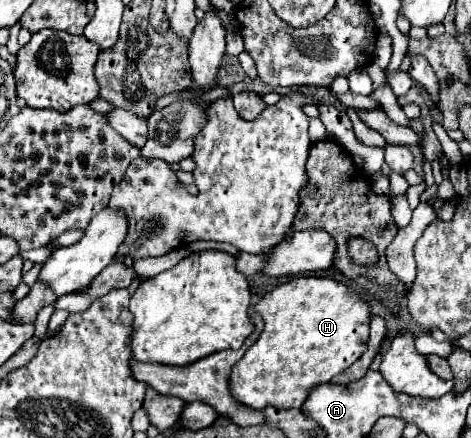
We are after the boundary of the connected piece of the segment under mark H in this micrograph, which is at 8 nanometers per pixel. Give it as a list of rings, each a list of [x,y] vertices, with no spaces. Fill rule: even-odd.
[[[299,277],[283,283],[269,291],[255,309],[265,319],[265,329],[257,343],[249,347],[249,351],[233,365],[231,373],[233,395],[237,401],[253,409],[263,409],[267,405],[277,409],[301,407],[313,387],[329,383],[335,375],[343,373],[367,351],[371,323],[369,303],[363,301],[351,287],[337,283],[331,277]]]

